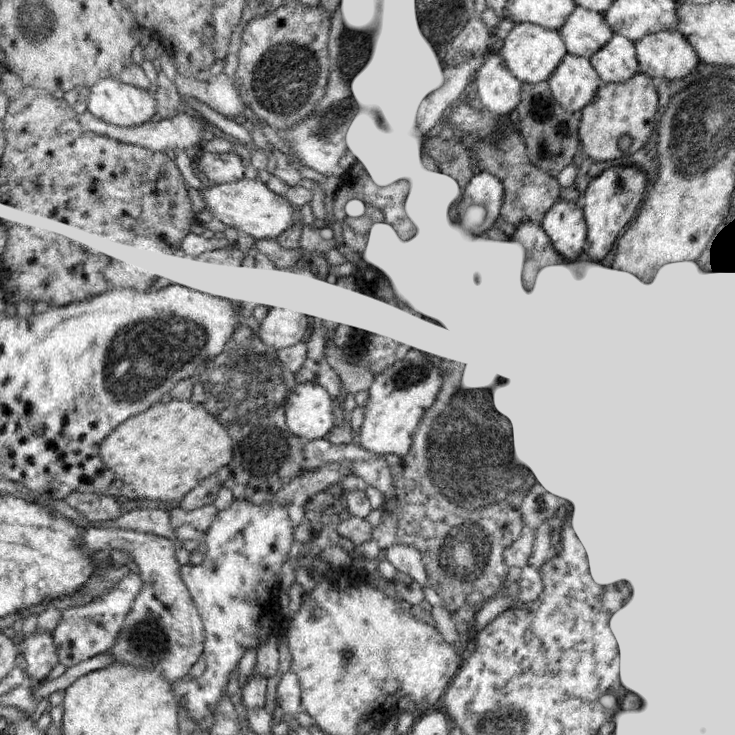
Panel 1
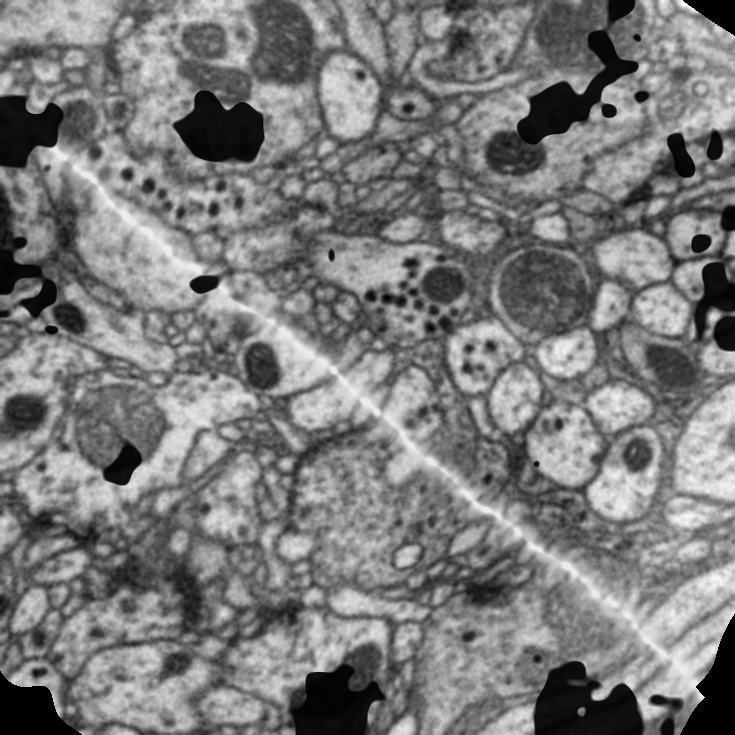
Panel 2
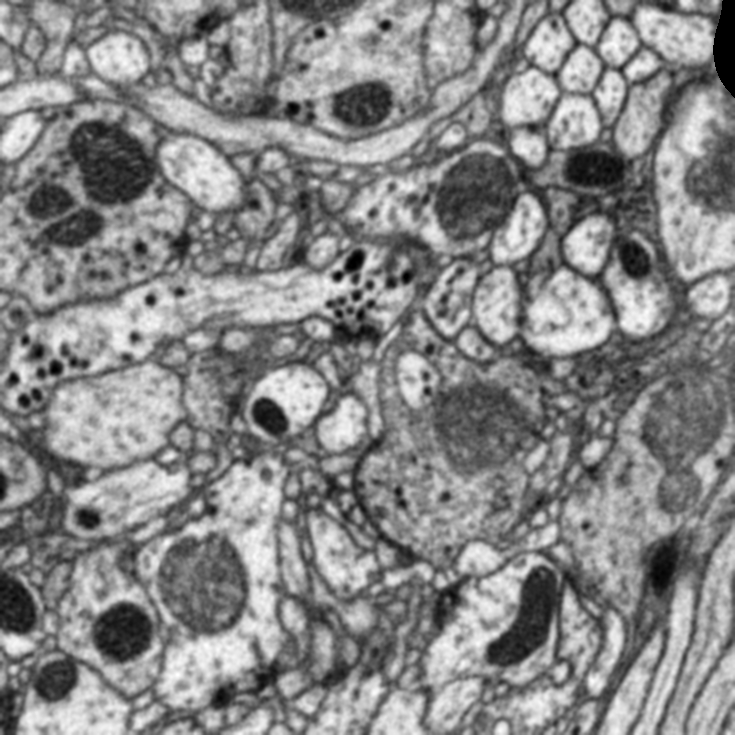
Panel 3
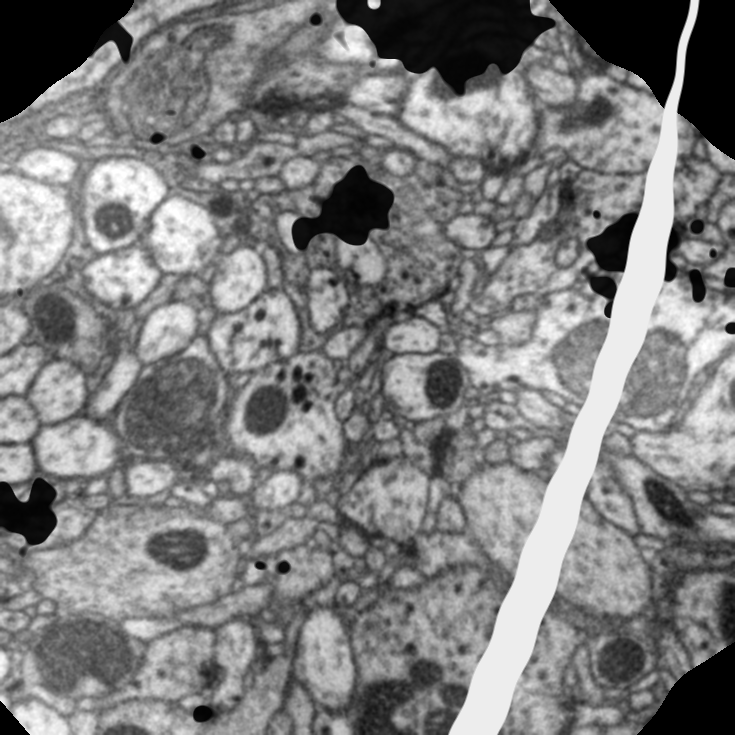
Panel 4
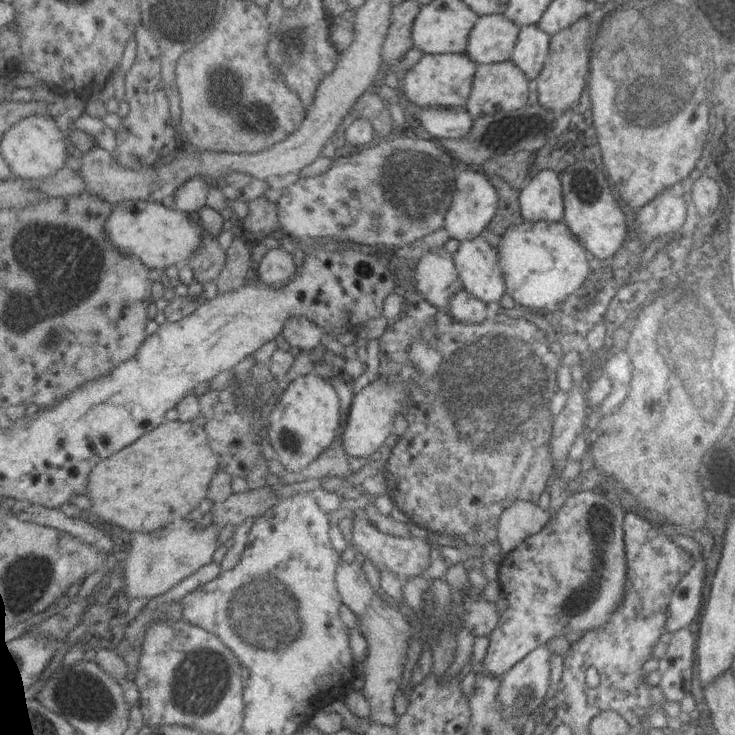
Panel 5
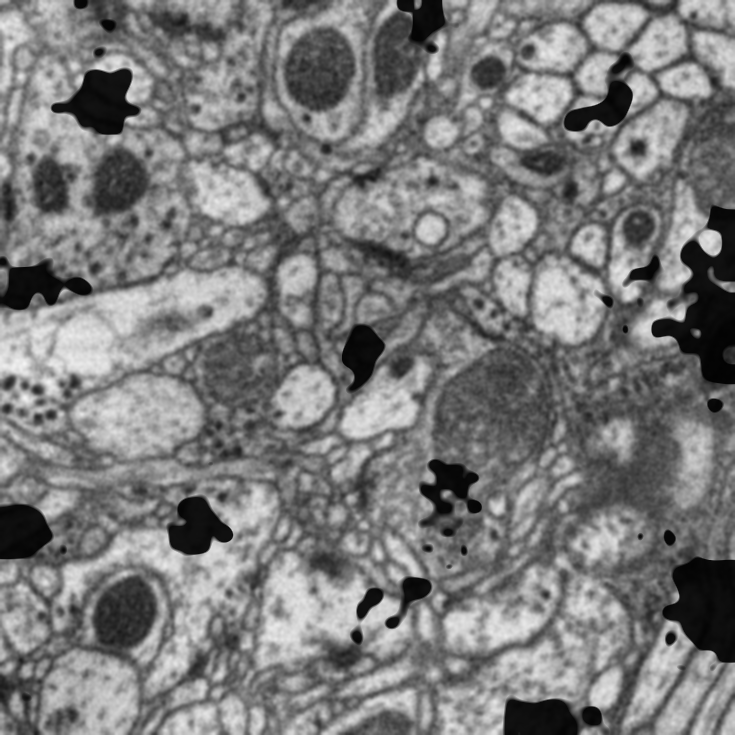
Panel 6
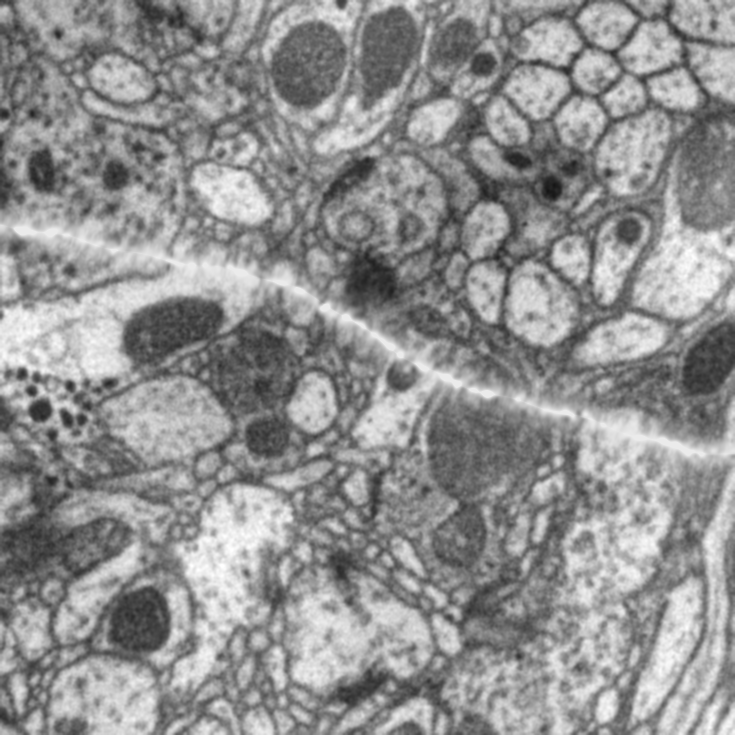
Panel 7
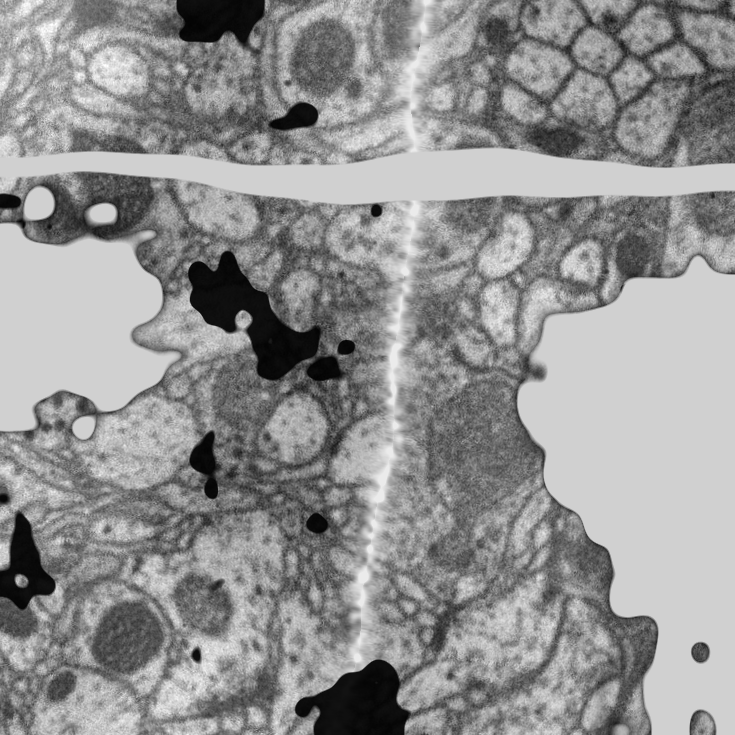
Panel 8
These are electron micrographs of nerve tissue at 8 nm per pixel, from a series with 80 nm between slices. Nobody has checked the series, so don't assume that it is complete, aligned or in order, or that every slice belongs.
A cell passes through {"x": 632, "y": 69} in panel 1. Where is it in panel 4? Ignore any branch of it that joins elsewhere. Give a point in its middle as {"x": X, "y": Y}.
{"x": 16, "y": 370}

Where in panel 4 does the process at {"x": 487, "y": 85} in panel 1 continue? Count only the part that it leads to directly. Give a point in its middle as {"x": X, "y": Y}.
{"x": 103, "y": 399}

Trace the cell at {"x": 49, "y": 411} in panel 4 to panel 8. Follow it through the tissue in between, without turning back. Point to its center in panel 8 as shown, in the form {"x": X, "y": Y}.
{"x": 589, "y": 102}

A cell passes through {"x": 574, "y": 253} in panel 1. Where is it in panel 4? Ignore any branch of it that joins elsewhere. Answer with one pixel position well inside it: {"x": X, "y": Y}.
{"x": 129, "y": 276}

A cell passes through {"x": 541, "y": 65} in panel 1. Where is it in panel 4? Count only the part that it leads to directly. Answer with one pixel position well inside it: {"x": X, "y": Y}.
{"x": 72, "y": 448}

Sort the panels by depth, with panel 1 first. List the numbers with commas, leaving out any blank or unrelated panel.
1, 7, 6, 8, 5, 3, 2, 4

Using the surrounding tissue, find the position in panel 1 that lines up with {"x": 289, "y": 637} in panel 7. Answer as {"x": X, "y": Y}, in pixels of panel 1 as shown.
{"x": 298, "y": 667}

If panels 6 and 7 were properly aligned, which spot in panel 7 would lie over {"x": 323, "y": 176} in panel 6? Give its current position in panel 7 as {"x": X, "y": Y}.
{"x": 312, "y": 171}

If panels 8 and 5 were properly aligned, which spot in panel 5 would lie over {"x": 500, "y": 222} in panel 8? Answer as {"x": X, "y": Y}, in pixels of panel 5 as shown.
{"x": 449, "y": 188}

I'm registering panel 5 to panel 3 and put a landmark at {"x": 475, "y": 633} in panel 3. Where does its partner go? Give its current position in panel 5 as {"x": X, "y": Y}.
{"x": 540, "y": 596}

